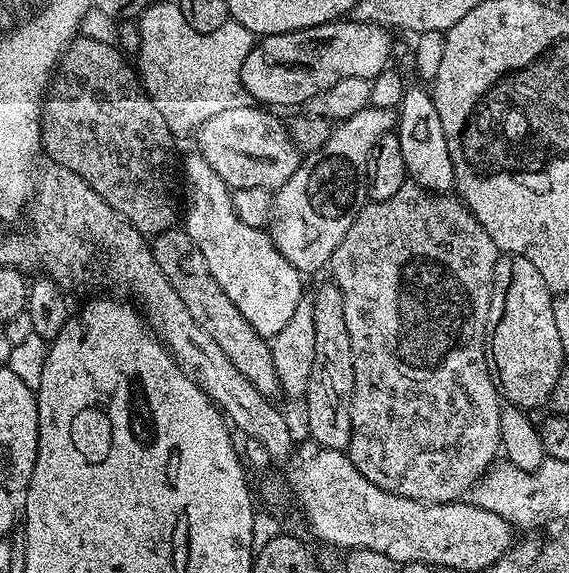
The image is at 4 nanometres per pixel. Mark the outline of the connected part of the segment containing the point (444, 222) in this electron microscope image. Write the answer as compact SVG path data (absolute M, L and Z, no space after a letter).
M408 180L389 200L368 201L349 230L341 239L341 244L333 252L329 271L333 285L341 292L345 308L345 328L349 330L349 344L353 352L353 376L355 391L351 401L351 443L346 453L351 463L377 488L393 492L397 496L412 498L418 502L457 502L474 487L475 483L491 469L496 461L495 453L501 450L501 418L504 407L501 395L495 385L487 357L487 317L493 292L495 266L501 261L501 251L493 244L489 232L471 215L458 197L447 192L426 190Z

